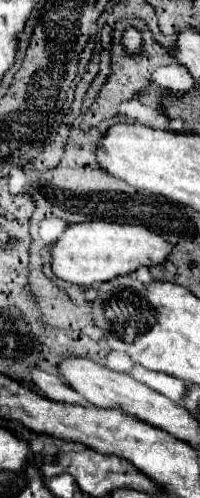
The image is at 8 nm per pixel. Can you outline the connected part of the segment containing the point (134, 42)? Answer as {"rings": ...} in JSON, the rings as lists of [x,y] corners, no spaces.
{"rings":[[[134,28],[126,30],[122,42],[124,42],[124,48],[126,48],[128,52],[138,52],[138,50],[142,48],[142,46],[140,46],[140,42],[142,42],[142,40],[140,40],[140,32],[134,30]]]}

